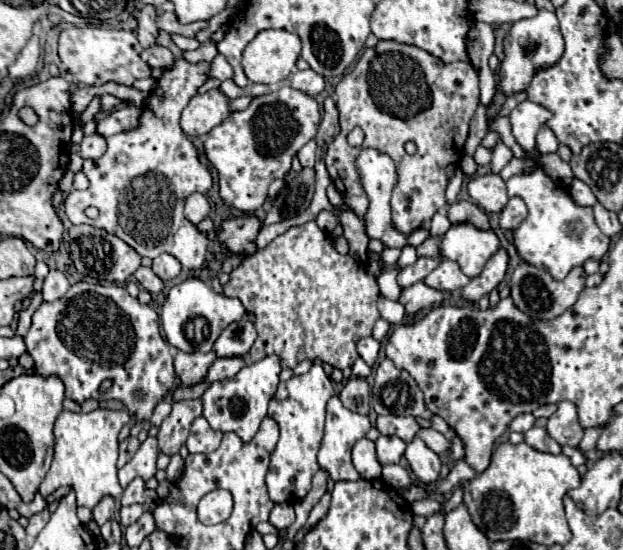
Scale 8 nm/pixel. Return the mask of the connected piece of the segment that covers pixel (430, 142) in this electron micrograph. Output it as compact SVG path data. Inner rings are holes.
M380 41L374 49L364 49L364 53L360 55L360 59L352 67L352 71L348 71L342 77L342 81L336 85L336 105L340 111L342 133L328 145L328 151L324 155L326 169L328 169L336 189L344 197L344 205L348 205L360 219L364 217L364 213L368 209L368 199L360 185L358 171L354 165L356 155L352 155L352 145L348 145L348 141L346 141L346 135L354 127L360 127L366 135L362 147L374 147L382 153L388 153L396 163L400 179L398 179L398 185L394 187L390 205L392 205L392 221L398 227L398 231L402 231L404 235L410 235L422 223L428 223L432 219L432 215L446 205L444 191L446 191L446 185L448 185L450 177L454 175L454 169L458 167L462 151L464 151L462 149L464 145L458 145L458 139L464 137L464 141L466 141L470 117L474 115L474 111L480 103L478 97L480 97L478 75L468 61L454 61L454 63L444 65L432 53L428 53L420 47L414 47L414 45L398 43L398 41ZM408 139L416 143L418 155L408 155L404 151L404 143Z

